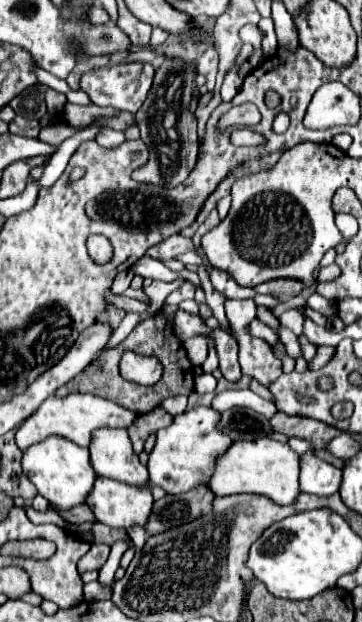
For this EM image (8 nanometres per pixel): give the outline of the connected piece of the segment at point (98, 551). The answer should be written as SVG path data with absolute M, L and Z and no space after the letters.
M92 544L92 548L84 554L84 558L78 562L78 570L80 572L88 572L88 570L100 570L110 554L110 546L108 544Z

